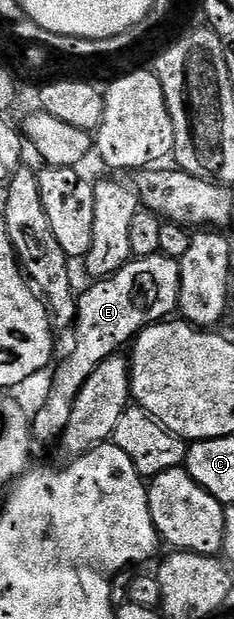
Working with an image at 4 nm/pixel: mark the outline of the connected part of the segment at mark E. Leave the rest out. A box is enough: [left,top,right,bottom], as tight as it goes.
[29,255,181,445]

